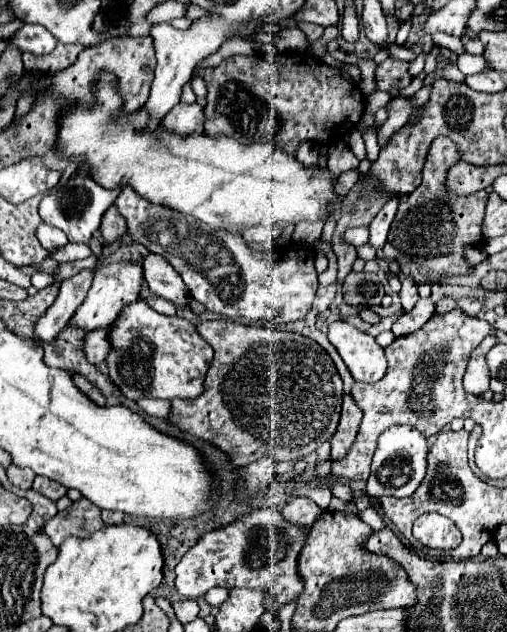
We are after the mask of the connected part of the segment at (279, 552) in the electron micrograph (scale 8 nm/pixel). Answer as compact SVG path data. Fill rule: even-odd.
M255 509L233 523L207 531L183 555L175 573L175 587L187 599L203 597L211 587L243 587L265 591L265 611L277 615L289 601L299 599L303 591L301 575L297 575L297 555L309 537L309 527L293 525L277 509Z

